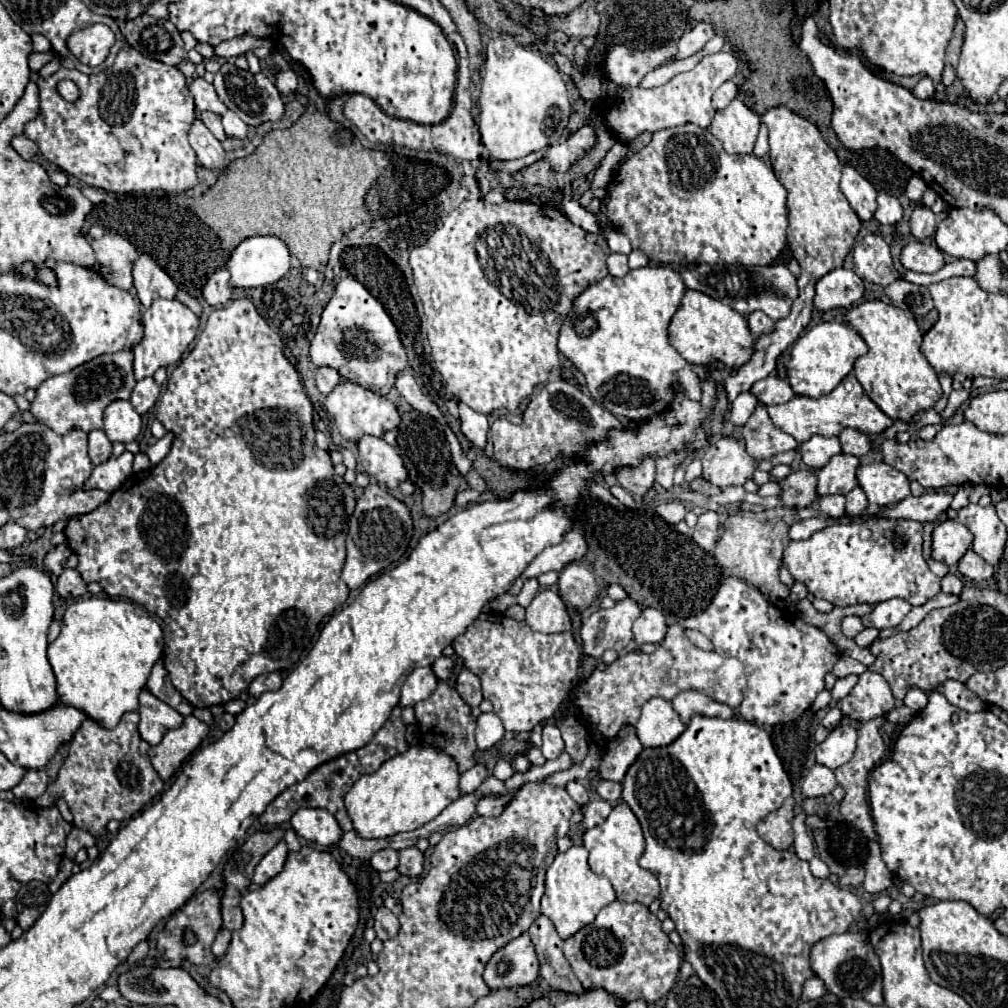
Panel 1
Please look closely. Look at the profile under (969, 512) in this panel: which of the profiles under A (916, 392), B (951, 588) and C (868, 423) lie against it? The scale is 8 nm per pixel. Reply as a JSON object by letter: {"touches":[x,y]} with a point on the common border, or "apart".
{"A":"apart","B":"apart","C":"apart"}

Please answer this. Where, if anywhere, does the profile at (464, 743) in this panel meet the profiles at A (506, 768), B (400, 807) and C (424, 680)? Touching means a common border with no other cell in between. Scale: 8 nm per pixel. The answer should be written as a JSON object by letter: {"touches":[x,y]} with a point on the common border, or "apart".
{"A":"apart","B":{"touches":[448,756]},"C":{"touches":[429,696]}}

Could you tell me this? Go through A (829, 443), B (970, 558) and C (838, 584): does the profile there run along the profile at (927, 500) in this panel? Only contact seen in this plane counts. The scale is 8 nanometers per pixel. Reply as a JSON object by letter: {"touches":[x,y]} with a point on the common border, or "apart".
{"A":"apart","B":"apart","C":{"touches":[900,518]}}

